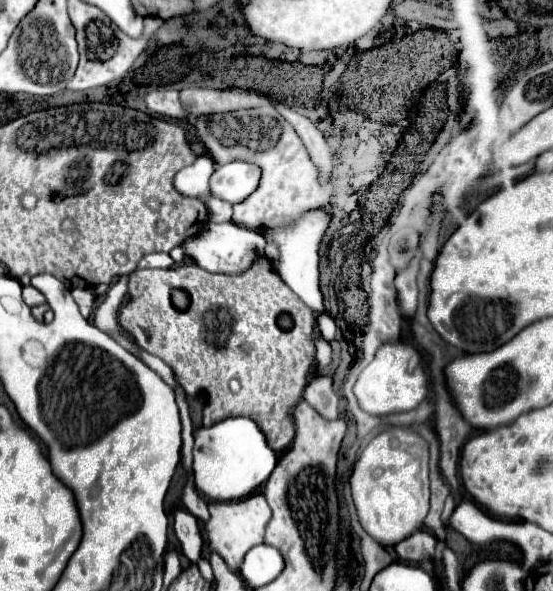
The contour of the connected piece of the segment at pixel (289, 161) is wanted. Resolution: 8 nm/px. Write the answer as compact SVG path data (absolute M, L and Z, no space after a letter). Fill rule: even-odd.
M259 106L253 110L237 110L213 116L201 116L195 124L199 138L211 152L217 164L233 160L245 160L261 168L259 190L249 194L241 204L233 206L233 222L251 230L279 228L281 224L293 222L301 212L327 206L331 198L331 184L321 186L317 180L317 168L309 160L309 154L299 140L297 132L285 118L275 112L273 106ZM261 146L273 146L261 152Z

